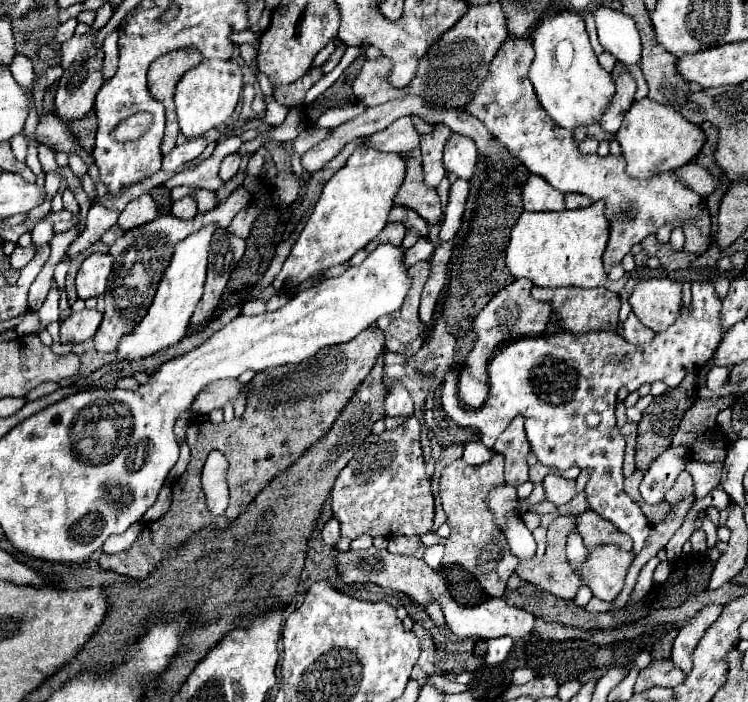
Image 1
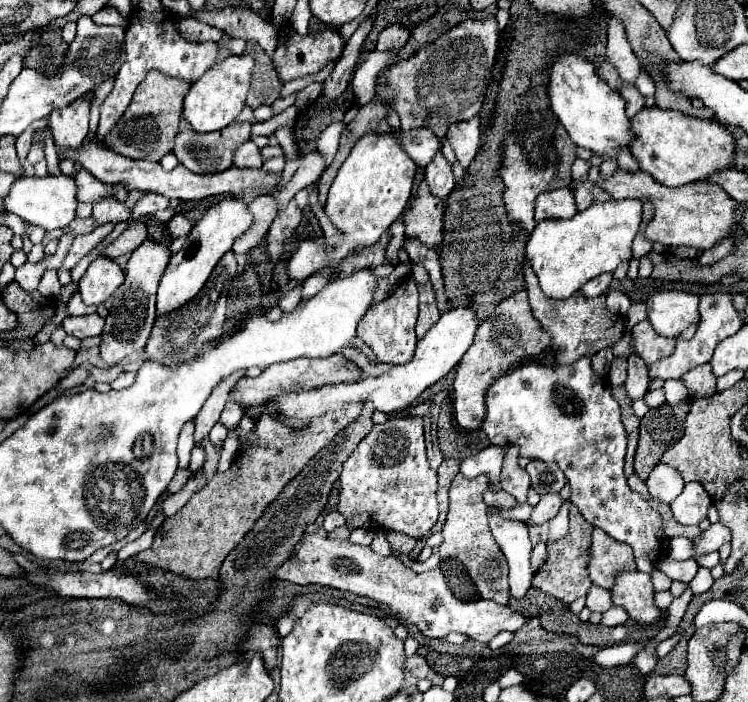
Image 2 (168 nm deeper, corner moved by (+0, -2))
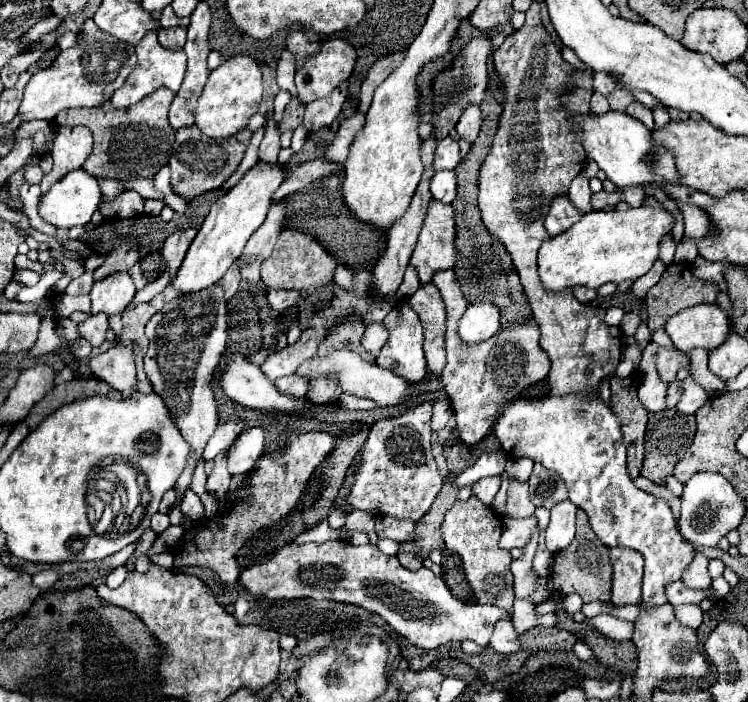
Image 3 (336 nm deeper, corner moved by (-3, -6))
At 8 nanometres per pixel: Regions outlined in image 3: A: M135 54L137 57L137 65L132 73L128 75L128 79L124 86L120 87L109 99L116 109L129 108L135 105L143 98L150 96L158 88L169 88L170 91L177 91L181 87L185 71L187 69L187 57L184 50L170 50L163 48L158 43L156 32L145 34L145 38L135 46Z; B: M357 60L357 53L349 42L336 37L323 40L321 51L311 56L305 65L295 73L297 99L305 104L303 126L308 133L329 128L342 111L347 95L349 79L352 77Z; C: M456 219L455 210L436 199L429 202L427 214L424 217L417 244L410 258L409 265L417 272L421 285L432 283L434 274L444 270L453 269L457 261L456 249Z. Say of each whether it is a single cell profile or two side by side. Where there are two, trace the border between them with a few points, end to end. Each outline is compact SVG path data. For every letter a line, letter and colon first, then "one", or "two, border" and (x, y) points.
A: one
B: two, border (348, 81), (346, 80), (325, 96), (305, 104)
C: one

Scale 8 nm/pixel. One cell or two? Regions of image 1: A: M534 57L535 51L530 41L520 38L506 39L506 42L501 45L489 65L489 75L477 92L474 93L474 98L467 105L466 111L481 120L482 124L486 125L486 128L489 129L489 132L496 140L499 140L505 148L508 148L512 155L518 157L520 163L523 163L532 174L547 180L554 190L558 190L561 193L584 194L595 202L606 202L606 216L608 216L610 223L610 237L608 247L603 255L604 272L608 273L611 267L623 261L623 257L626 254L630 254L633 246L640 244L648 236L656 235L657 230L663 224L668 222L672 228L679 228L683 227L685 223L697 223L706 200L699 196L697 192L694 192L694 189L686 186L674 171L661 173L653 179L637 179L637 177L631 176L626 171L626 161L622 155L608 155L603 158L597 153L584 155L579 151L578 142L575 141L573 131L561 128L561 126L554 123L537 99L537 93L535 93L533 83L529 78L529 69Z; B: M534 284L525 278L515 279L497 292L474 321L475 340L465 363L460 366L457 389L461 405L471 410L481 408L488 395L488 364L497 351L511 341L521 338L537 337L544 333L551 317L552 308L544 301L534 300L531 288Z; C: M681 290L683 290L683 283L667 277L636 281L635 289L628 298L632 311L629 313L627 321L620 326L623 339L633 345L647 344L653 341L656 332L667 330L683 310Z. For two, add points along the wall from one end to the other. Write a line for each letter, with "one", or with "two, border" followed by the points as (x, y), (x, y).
A: one
B: one
C: two, border (632, 311), (634, 315), (655, 333)

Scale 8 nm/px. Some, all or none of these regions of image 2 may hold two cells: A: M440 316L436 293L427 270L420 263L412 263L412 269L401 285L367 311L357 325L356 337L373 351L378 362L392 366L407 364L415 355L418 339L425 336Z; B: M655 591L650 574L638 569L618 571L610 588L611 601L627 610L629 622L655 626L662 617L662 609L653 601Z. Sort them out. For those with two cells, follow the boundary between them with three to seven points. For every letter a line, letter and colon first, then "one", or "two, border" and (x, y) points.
A: two, border (409, 274), (412, 276), (419, 294), (415, 320), (415, 333), (418, 338)
B: one

